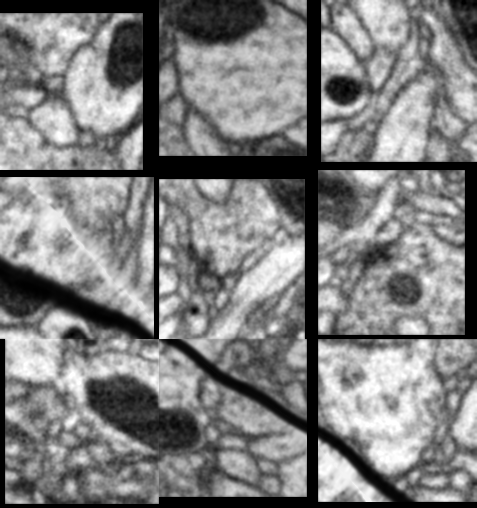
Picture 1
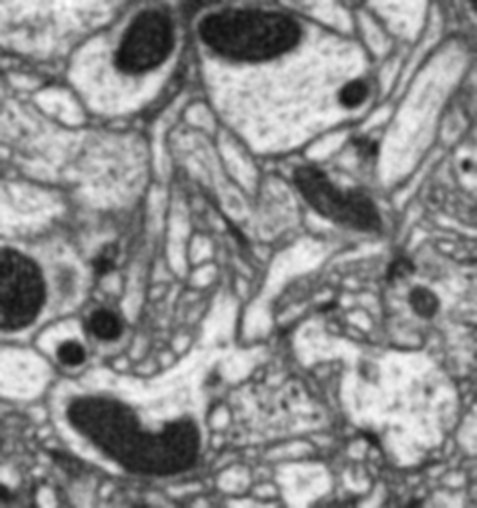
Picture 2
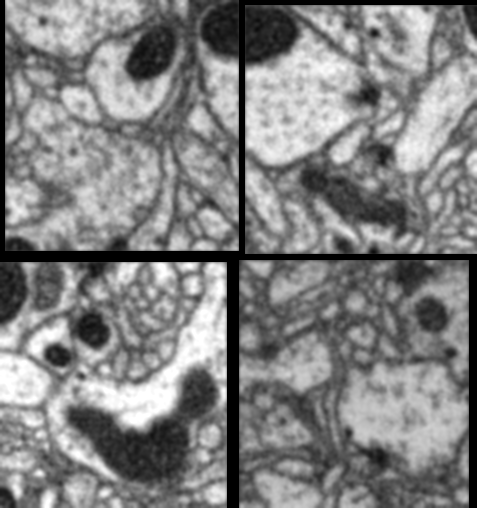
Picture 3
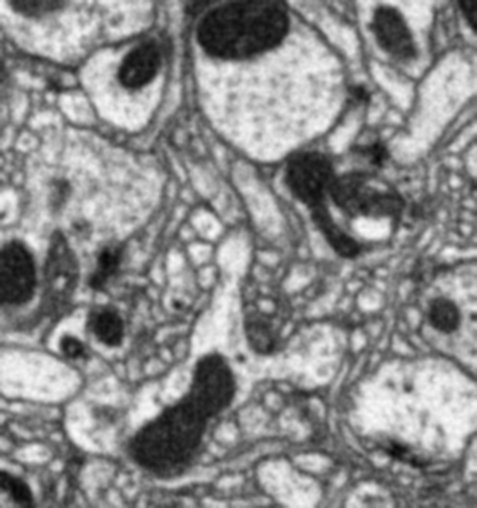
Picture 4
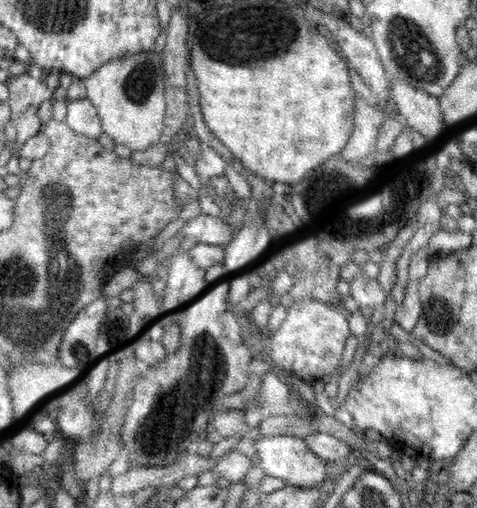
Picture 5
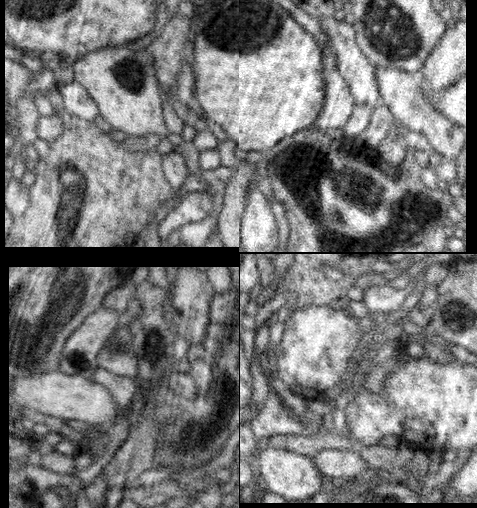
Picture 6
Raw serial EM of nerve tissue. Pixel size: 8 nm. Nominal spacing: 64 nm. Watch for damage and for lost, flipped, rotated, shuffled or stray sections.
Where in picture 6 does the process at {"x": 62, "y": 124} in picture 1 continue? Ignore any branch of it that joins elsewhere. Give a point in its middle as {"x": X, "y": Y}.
{"x": 78, "y": 102}

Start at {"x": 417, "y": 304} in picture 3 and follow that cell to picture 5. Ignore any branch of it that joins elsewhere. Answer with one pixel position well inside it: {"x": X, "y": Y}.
{"x": 463, "y": 315}

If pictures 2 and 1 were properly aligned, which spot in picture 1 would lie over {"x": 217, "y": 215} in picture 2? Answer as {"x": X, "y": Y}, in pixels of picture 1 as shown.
{"x": 186, "y": 244}

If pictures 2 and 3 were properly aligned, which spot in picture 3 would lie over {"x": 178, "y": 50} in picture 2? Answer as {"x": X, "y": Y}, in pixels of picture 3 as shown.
{"x": 186, "y": 52}

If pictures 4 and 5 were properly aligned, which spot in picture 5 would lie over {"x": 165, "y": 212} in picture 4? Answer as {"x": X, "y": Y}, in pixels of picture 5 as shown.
{"x": 174, "y": 217}

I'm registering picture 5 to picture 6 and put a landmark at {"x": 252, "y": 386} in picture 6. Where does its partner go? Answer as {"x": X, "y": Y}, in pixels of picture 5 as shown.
{"x": 244, "y": 370}

